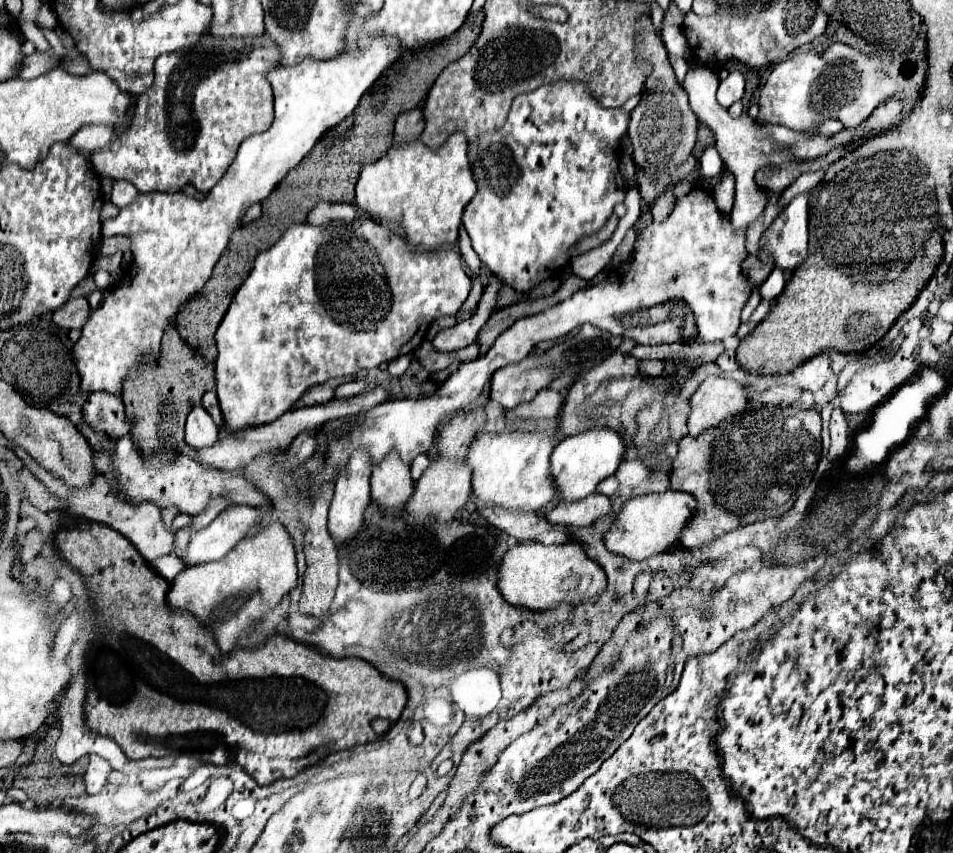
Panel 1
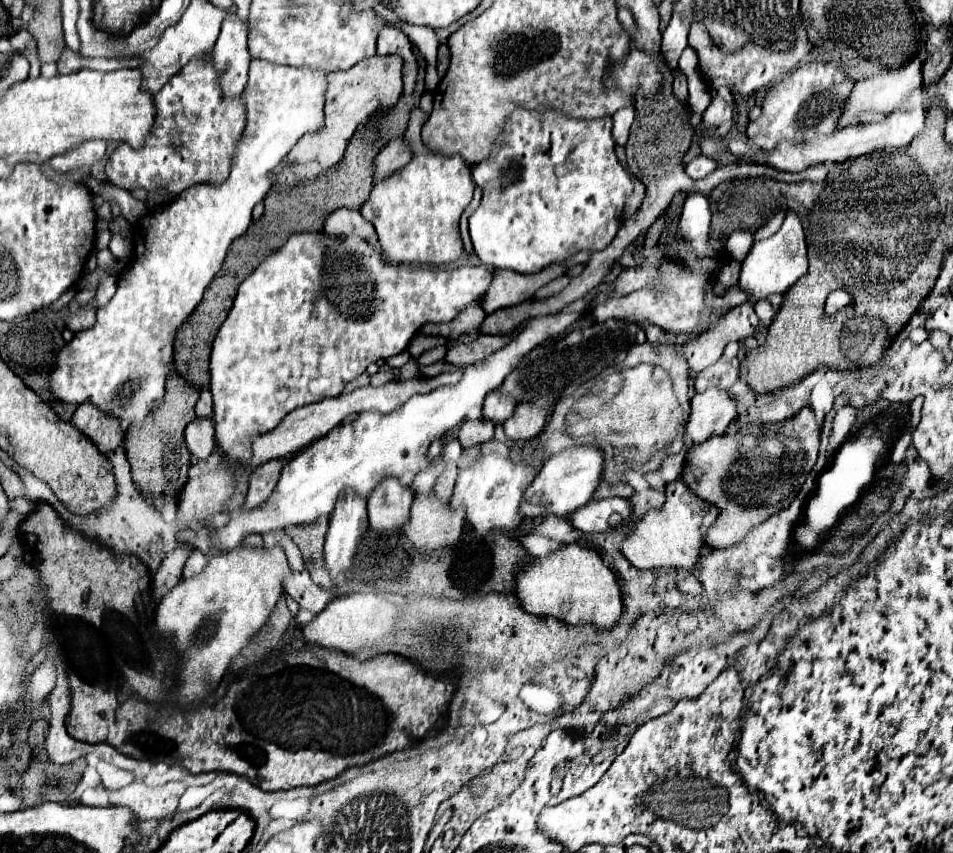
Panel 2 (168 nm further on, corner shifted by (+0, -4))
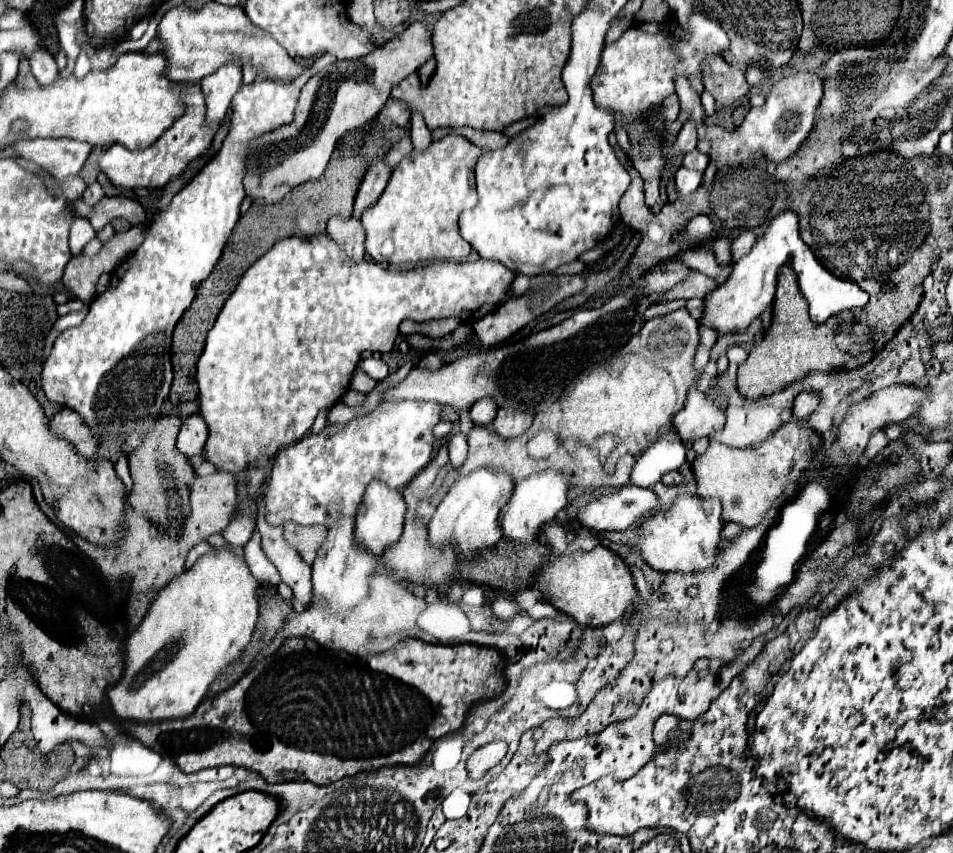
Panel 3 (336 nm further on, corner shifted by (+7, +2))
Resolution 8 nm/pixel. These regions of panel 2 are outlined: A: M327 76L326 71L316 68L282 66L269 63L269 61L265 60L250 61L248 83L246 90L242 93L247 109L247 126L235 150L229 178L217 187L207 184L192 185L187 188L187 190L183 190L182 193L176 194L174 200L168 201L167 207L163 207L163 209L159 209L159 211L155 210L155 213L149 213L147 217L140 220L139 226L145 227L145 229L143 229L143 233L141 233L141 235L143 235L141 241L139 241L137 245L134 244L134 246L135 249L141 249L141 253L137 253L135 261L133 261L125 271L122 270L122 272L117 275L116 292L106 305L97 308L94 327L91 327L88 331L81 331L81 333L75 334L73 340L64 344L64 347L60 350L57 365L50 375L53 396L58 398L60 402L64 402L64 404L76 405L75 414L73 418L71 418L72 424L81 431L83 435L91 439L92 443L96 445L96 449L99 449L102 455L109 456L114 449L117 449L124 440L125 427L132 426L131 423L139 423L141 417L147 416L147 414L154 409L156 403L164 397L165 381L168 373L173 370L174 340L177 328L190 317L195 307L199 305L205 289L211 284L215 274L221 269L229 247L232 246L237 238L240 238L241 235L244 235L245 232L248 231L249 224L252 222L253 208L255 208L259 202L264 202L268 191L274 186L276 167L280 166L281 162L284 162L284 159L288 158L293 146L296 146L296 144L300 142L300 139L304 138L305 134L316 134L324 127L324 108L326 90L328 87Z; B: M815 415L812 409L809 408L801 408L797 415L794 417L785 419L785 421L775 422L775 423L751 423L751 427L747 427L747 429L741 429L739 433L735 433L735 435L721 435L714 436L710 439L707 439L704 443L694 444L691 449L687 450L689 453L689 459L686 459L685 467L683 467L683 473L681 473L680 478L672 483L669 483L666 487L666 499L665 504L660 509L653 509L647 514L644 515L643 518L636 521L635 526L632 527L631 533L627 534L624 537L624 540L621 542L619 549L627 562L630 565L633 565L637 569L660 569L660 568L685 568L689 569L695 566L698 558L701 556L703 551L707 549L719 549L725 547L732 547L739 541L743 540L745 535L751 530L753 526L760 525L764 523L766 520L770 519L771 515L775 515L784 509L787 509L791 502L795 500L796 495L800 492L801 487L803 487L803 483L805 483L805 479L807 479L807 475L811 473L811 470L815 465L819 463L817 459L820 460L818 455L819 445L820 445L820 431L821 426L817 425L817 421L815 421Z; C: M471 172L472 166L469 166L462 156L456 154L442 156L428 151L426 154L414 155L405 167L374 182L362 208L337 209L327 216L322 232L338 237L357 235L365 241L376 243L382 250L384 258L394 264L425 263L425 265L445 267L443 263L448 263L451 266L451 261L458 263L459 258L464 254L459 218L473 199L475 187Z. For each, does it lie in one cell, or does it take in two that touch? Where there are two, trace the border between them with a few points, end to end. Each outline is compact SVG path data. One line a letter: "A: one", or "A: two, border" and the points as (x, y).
A: two, border (76, 406), (85, 402), (92, 402), (117, 417), (124, 427)
B: two, border (680, 477), (689, 489), (718, 511), (716, 518), (702, 535), (706, 546)
C: two, border (358, 209), (360, 214), (372, 225), (377, 237), (376, 243)

